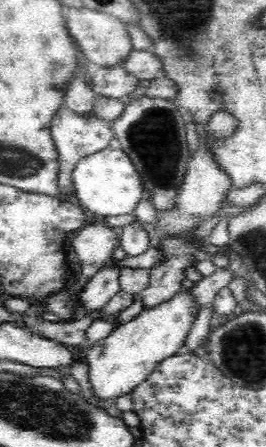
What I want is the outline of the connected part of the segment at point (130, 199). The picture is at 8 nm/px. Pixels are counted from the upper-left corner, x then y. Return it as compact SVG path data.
M105 149L97 154L88 155L87 158L81 159L75 166L72 173L73 193L72 199L83 207L87 207L96 215L111 217L111 215L129 215L133 213L137 203L141 201L144 195L144 182L141 179L140 172L136 170L132 159L125 154L122 149Z

